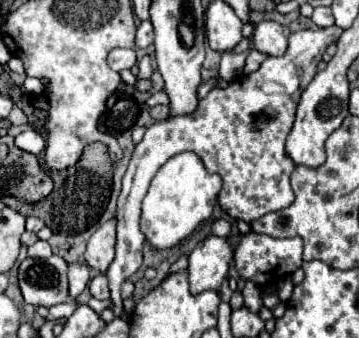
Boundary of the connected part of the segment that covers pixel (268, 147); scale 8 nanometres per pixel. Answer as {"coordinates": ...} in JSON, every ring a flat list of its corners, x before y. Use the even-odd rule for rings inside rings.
{"coordinates":[[337,26,295,32,289,36,289,48,283,56,269,56,257,72,231,82,227,88,213,88,199,102,193,120,189,116,179,116,155,122,147,128,143,140,135,146,117,202,117,254,107,270,111,300,117,314,123,314,123,298,119,294,121,284,141,266,141,248,145,242,139,232,141,200,147,194,155,172,171,156,195,152,203,160,207,172,219,174,223,178,223,188,217,200,235,220,253,222,259,216,287,208,293,202,295,196,289,186,289,176,295,164,285,154,285,138,295,120,295,108,301,92,313,80,325,48,337,42,341,34,343,30]]}

